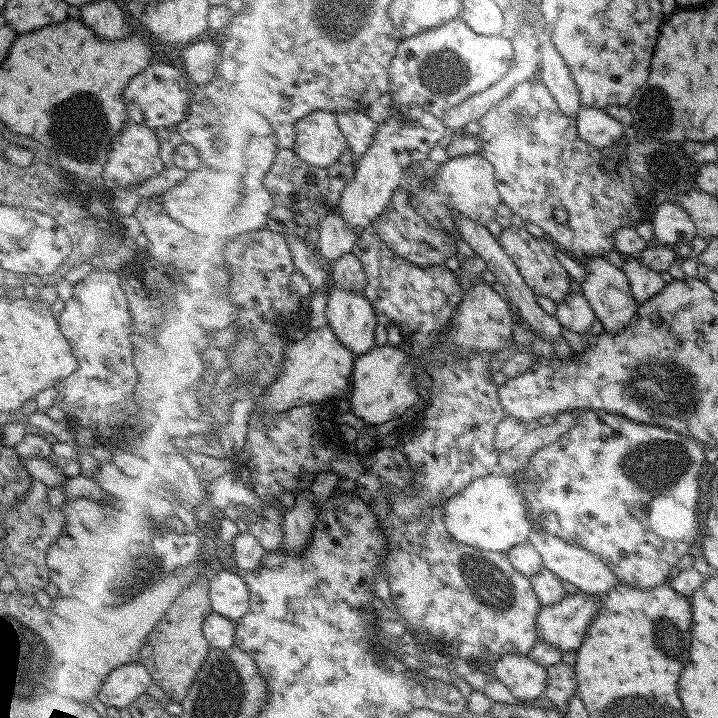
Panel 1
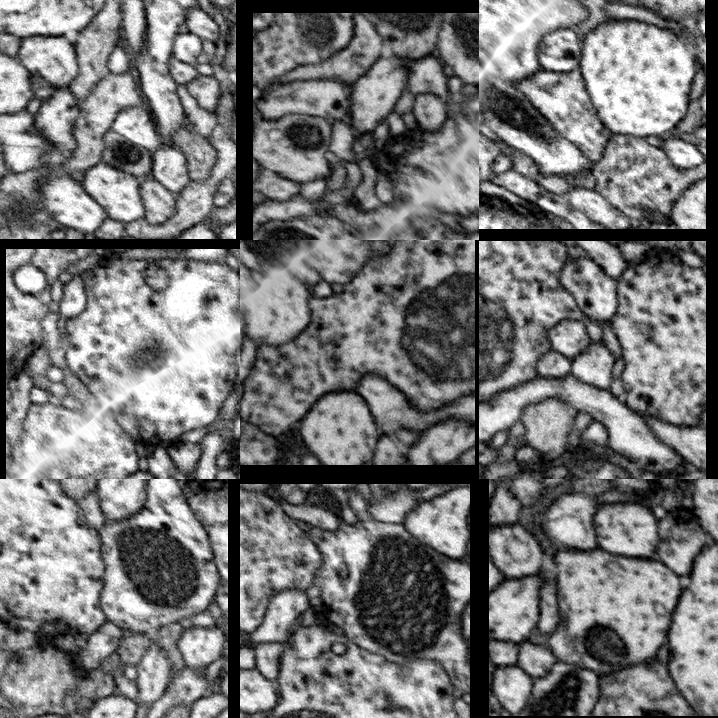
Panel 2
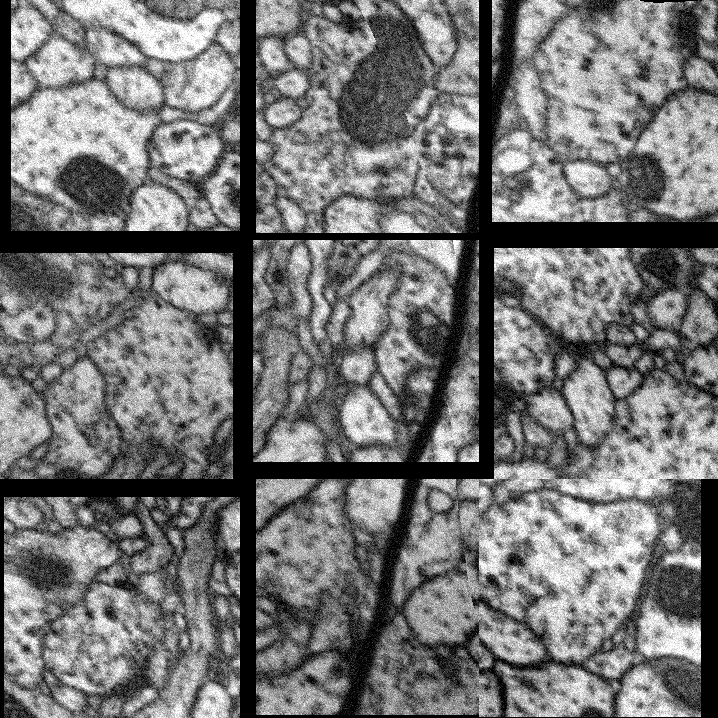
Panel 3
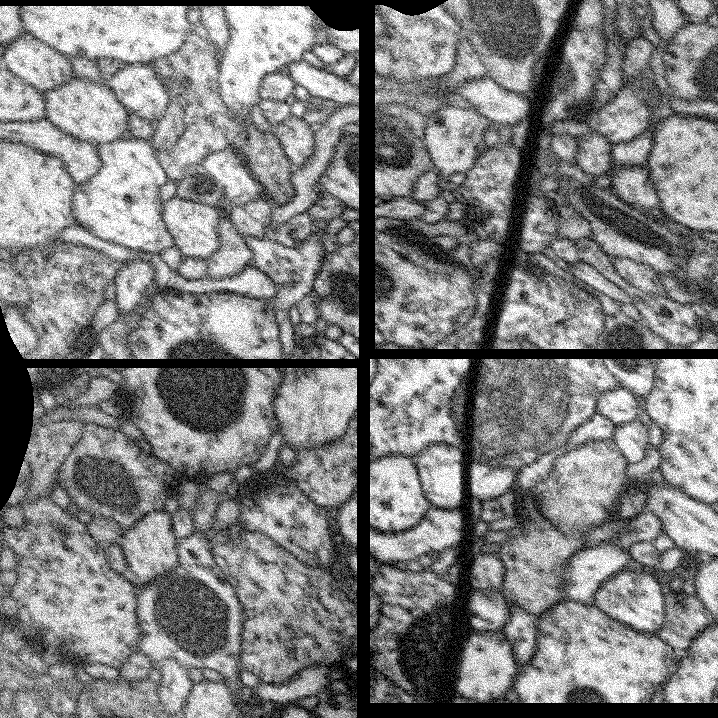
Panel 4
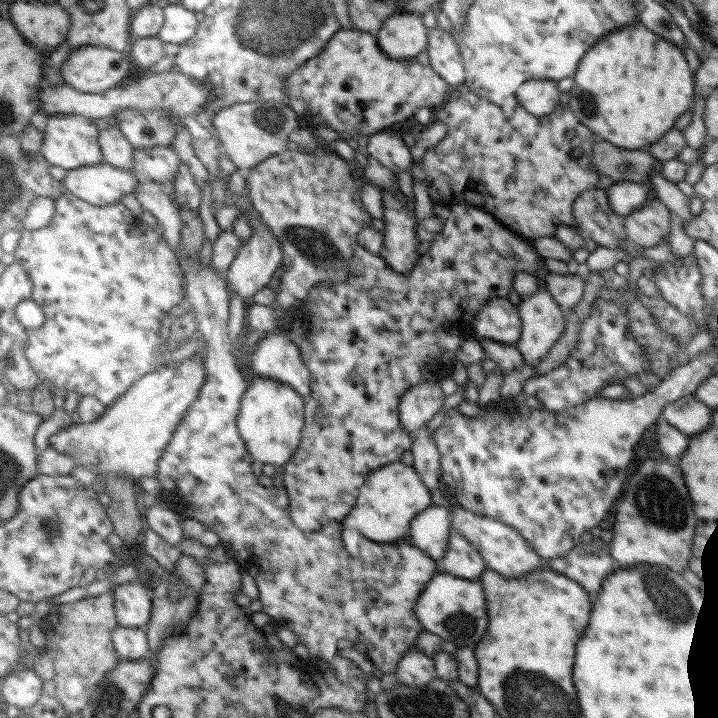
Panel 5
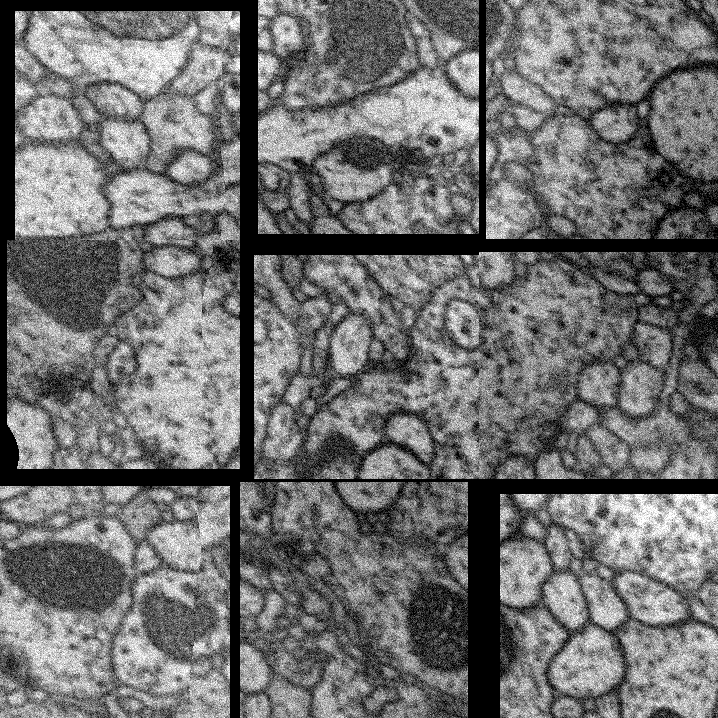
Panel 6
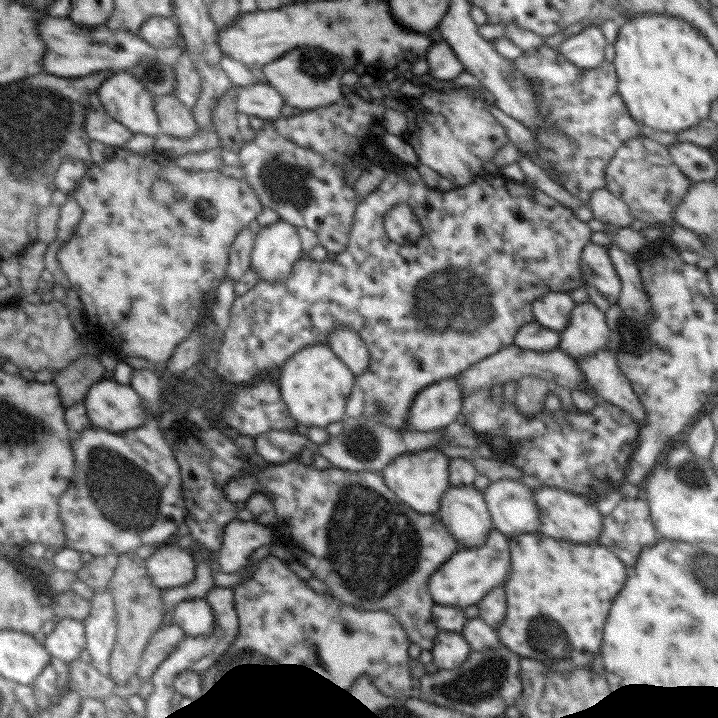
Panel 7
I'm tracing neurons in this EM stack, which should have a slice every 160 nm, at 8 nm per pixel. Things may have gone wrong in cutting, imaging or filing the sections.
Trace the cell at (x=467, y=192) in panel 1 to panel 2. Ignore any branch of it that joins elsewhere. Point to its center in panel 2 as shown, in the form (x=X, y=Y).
(x=432, y=112)

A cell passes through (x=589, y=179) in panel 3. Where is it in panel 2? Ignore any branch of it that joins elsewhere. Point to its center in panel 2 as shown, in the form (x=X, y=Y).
(x=561, y=52)

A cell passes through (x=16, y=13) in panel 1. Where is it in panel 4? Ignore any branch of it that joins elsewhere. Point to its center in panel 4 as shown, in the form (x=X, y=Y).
(x=88, y=110)

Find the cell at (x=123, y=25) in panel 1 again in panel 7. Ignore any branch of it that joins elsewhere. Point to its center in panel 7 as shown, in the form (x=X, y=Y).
(x=92, y=5)

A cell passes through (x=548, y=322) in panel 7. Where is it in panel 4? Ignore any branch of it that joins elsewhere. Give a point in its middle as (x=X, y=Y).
(x=621, y=406)

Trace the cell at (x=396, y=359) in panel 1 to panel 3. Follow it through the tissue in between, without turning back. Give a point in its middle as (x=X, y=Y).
(x=382, y=494)

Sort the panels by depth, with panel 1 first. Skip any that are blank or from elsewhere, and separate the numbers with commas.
1, 3, 5, 6, 7, 2, 4

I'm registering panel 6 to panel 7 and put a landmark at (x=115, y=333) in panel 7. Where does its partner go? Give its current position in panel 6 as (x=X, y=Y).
(x=179, y=460)

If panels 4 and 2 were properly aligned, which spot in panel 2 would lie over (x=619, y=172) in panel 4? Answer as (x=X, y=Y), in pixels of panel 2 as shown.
(x=552, y=94)

